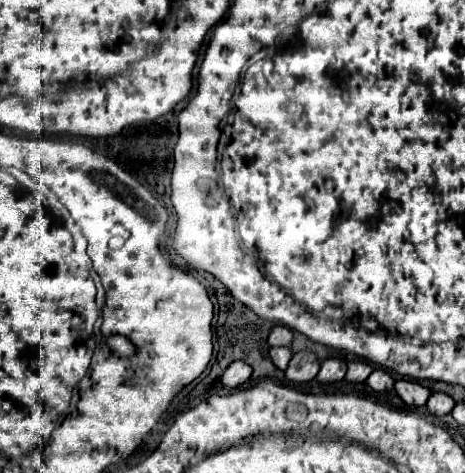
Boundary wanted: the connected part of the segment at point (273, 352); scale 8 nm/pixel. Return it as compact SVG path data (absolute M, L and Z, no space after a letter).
M272 347L272 349L270 349L270 357L272 357L272 363L274 363L278 369L286 371L286 367L288 367L288 363L290 363L290 359L292 359L292 351L290 351L288 347Z

